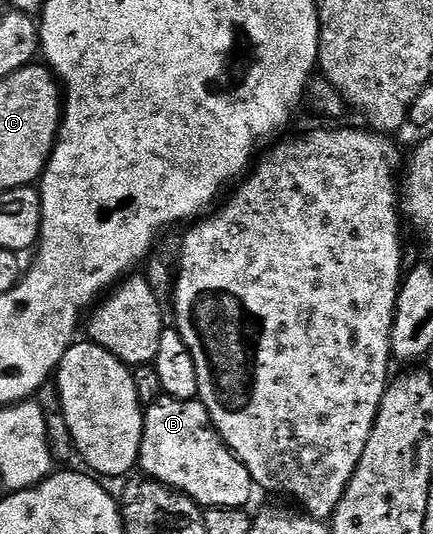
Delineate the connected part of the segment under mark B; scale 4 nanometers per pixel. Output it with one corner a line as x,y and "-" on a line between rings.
163,395
154,405
145,409
142,417
142,445
138,455
138,464
145,475
161,484
167,484
176,492
191,496
203,509
207,508
246,508
249,505
250,491
256,485
248,470
234,457
228,445
222,441
214,424
210,421
208,410
198,400
174,400

